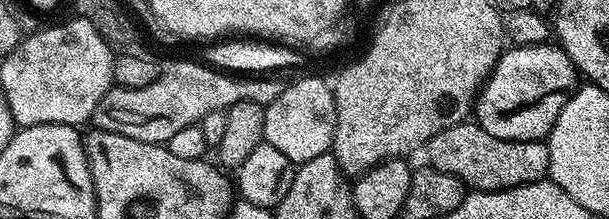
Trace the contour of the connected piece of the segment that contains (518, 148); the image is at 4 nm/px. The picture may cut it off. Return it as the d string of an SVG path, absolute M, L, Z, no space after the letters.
M464 122L441 130L425 146L426 163L445 174L453 174L468 189L477 192L503 192L522 184L532 184L548 175L549 150L541 140L493 138L480 124Z

